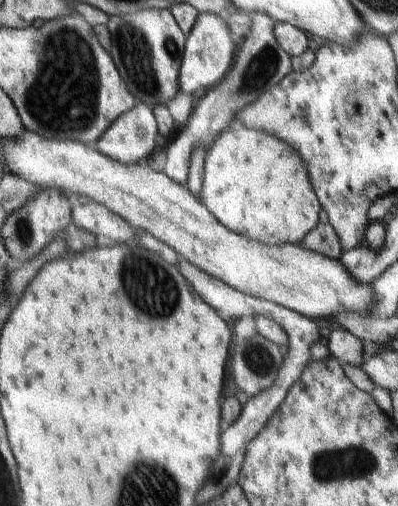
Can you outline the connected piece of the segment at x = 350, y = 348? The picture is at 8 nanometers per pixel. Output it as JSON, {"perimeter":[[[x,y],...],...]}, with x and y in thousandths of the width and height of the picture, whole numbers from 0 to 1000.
{"perimeter":[[[859,646],[829,658],[824,690],[859,721],[874,719],[905,727],[905,721],[915,717],[910,672]]]}

